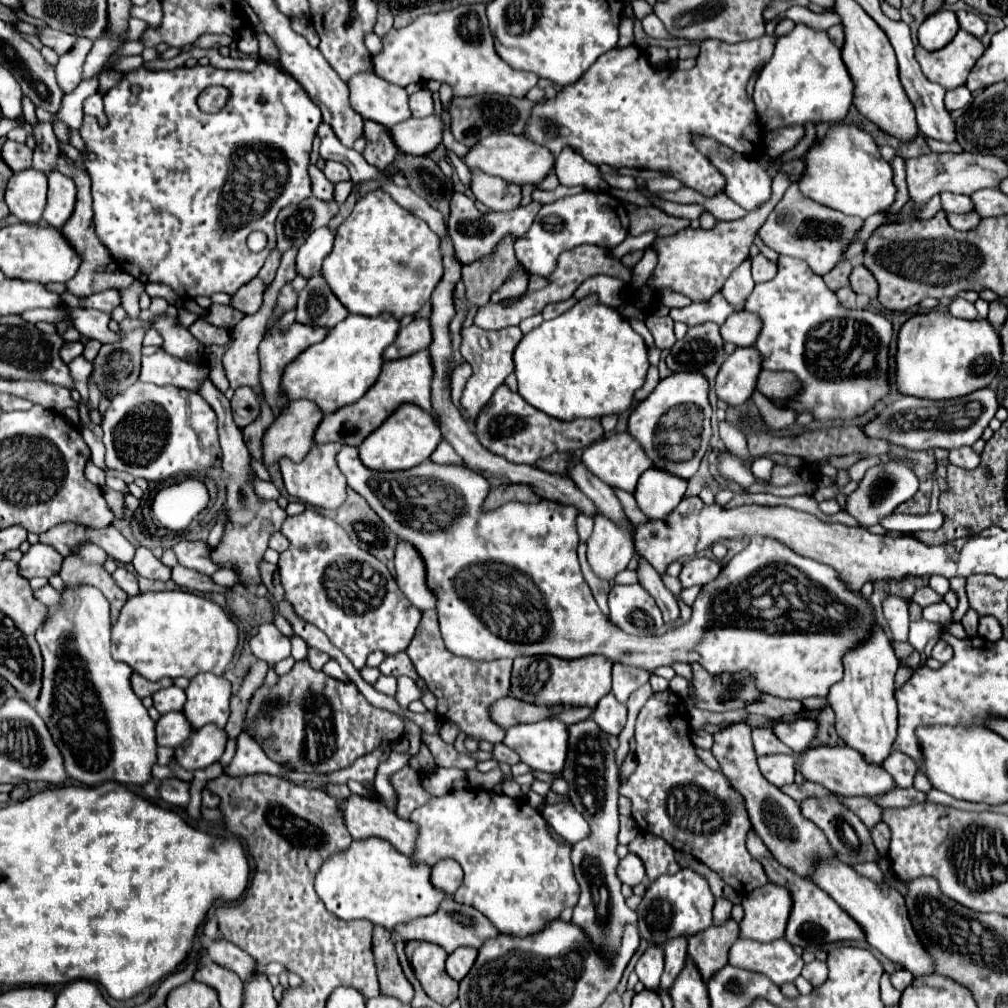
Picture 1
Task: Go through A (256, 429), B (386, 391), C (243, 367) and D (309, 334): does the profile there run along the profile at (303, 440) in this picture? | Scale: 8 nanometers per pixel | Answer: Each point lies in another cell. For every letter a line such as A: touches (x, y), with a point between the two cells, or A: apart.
A: touches (261, 437)
B: touches (315, 429)
C: apart
D: touches (282, 409)

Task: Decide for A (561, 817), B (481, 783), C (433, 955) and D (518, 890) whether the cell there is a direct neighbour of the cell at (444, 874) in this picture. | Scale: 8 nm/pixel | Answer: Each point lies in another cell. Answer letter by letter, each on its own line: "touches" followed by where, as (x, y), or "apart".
A: apart
B: apart
C: apart
D: touches (459, 865)

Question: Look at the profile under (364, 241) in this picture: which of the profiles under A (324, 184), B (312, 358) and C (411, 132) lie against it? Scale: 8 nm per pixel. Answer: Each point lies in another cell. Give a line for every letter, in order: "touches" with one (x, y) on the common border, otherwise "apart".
A: apart
B: touches (376, 315)
C: apart

